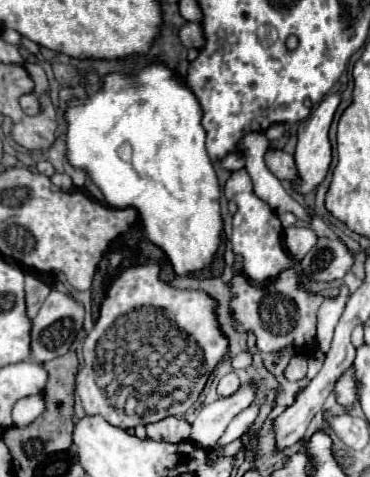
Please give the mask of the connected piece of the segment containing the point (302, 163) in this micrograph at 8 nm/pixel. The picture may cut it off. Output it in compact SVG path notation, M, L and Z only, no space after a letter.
M328 94L314 108L314 112L298 124L298 144L296 144L296 152L294 152L298 178L292 182L292 190L298 192L298 194L312 192L314 188L318 188L322 184L322 180L328 174L328 168L330 168L330 162L332 162L332 150L330 150L330 142L328 142L328 128L330 128L330 122L332 122L332 116L334 116L338 104L340 104L340 96L338 94Z

